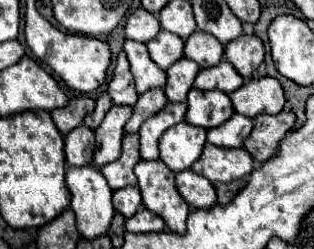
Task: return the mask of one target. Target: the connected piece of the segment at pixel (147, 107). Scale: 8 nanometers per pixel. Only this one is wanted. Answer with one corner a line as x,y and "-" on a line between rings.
148,89
148,93
140,95
136,107
134,107
134,113
126,125
126,133
138,133
140,125
154,117
158,111
162,111
166,107
168,99
164,95
164,89

